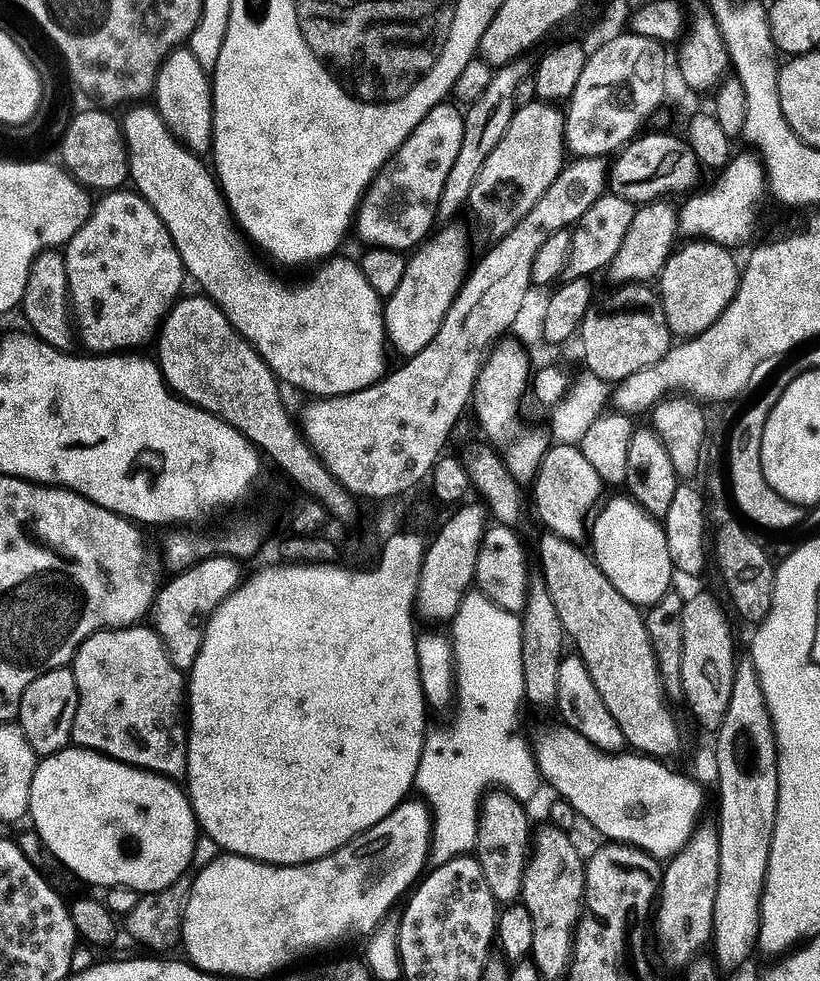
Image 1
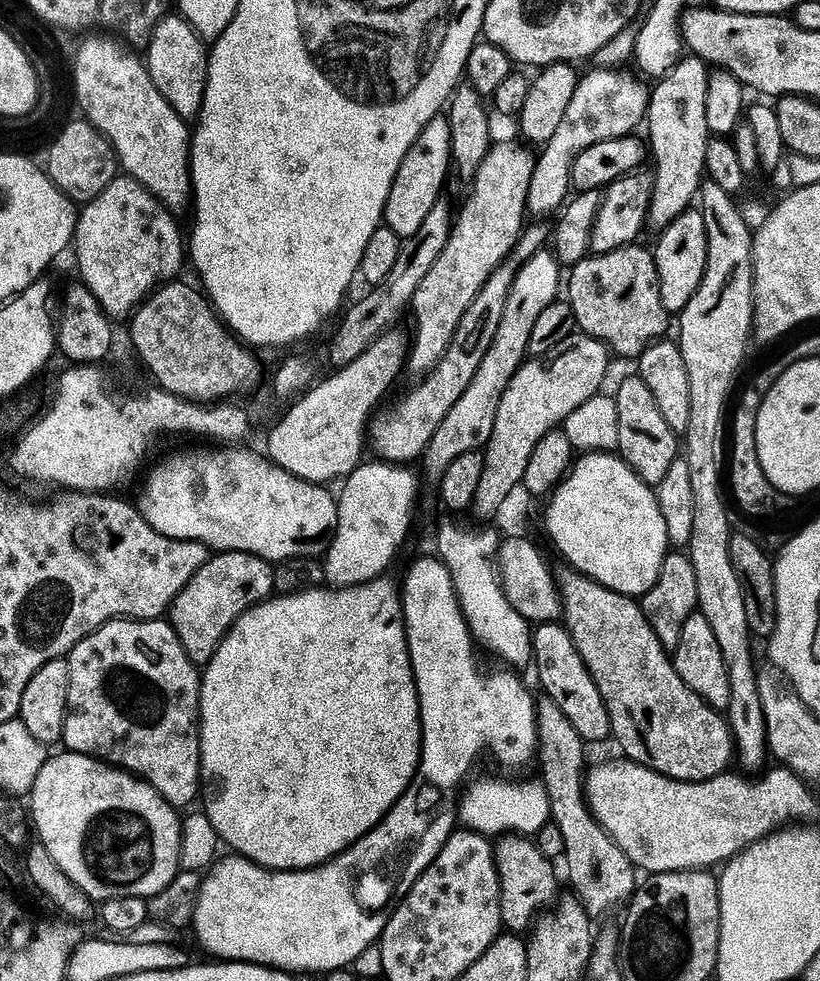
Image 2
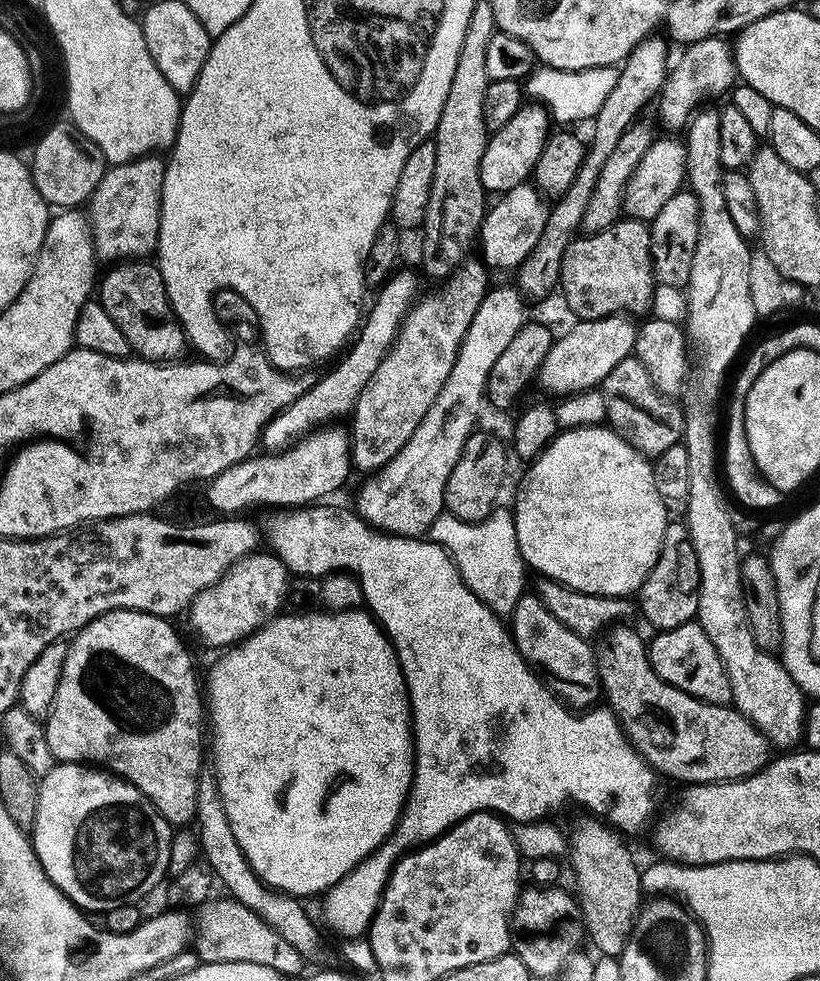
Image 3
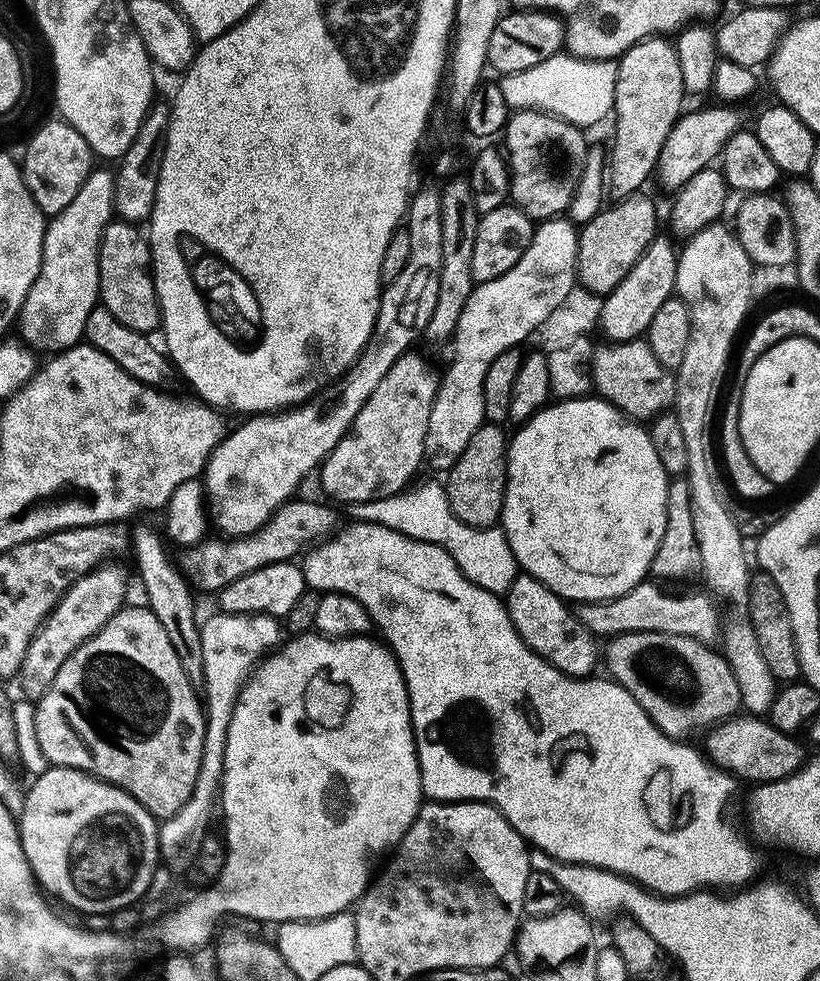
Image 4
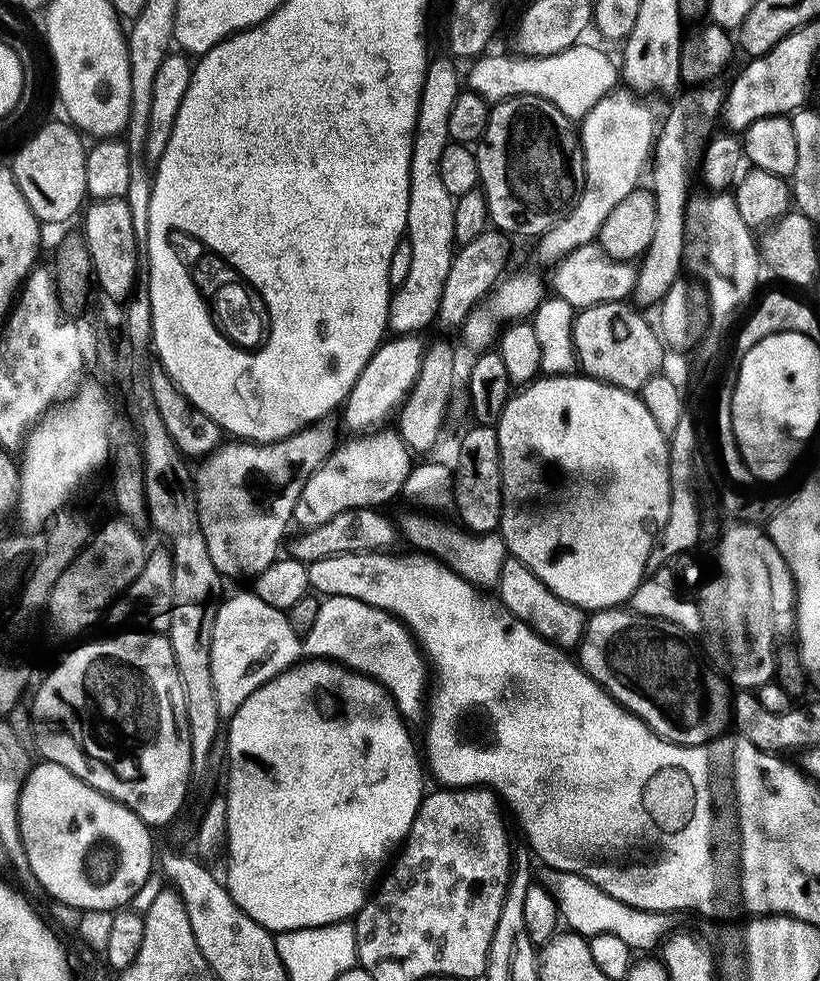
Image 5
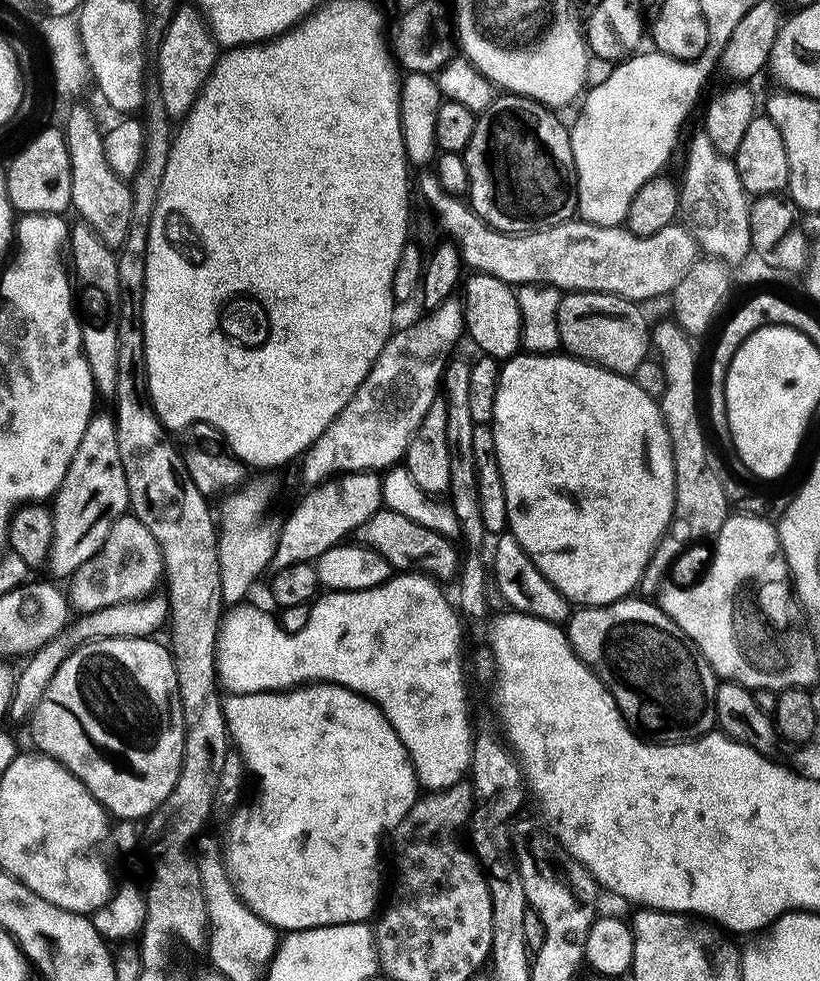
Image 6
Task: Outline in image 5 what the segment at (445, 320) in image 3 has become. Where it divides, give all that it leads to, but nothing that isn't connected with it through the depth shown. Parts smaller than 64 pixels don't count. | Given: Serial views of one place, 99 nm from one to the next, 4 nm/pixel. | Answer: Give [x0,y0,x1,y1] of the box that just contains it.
[295,431,414,530]

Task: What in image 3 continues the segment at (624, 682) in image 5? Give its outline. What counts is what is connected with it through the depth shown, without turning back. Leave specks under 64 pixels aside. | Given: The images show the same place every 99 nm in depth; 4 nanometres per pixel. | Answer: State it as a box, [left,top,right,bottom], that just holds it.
[650,622,732,704]

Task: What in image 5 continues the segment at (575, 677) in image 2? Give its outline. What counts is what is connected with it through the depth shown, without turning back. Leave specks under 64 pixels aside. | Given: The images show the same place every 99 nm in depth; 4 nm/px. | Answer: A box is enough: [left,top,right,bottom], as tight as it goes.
[498,558,589,650]

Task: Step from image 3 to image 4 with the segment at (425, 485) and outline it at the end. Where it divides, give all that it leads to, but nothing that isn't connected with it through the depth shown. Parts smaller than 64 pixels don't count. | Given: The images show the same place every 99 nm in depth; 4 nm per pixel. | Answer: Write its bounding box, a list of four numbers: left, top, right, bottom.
[428,218,580,470]

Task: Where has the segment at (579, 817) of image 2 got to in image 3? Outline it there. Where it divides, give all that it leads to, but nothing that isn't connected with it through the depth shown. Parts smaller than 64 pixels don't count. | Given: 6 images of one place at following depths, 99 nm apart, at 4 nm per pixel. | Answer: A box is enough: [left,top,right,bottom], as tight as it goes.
[566,818,646,957]

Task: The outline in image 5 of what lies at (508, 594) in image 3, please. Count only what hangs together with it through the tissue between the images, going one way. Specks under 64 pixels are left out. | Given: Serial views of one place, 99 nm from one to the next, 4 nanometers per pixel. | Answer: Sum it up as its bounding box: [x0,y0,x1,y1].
[402,516,510,590]

